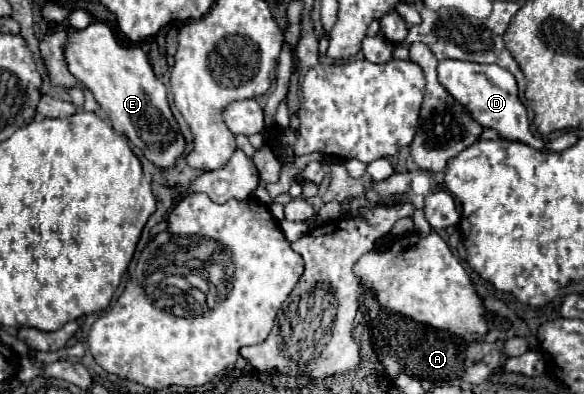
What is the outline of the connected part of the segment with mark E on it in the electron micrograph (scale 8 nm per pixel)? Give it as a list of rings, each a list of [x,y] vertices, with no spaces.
[[[95,21],[83,31],[69,29],[65,61],[77,81],[93,91],[117,133],[127,135],[135,147],[141,147],[143,155],[155,167],[169,169],[177,163],[185,149],[185,139],[167,105],[167,89],[155,77],[149,59],[139,45],[123,41],[105,23]]]

